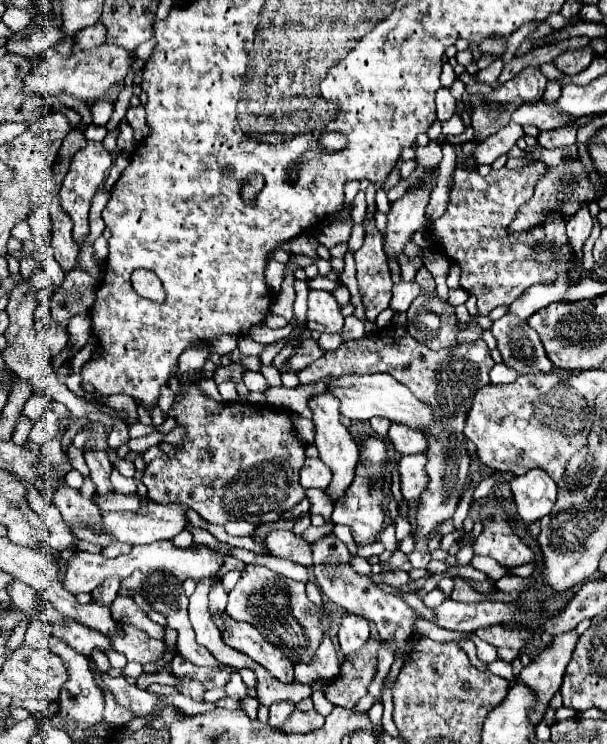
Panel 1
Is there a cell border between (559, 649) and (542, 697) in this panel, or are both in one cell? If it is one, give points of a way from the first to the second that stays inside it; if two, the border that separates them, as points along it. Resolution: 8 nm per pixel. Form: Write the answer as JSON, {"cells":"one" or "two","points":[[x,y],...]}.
{"cells":"one","points":[[557,669]]}

